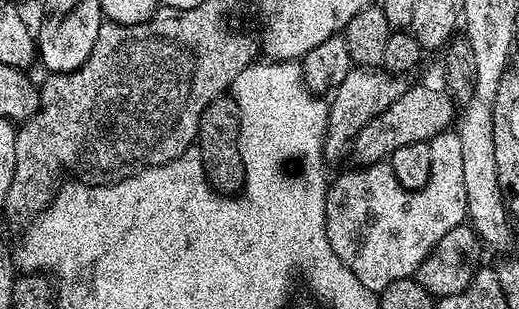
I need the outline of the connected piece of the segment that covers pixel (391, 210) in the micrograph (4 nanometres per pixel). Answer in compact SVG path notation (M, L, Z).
M443 134L432 141L432 174L428 178L428 186L419 192L408 192L400 182L396 182L396 174L392 174L389 163L371 164L363 167L362 172L346 172L343 176L333 177L326 189L326 229L328 242L332 242L332 250L336 250L336 258L356 274L356 278L369 292L379 293L392 282L409 280L418 271L418 267L428 258L428 254L456 226L467 219L466 191L464 190L464 161L460 151L458 135Z

